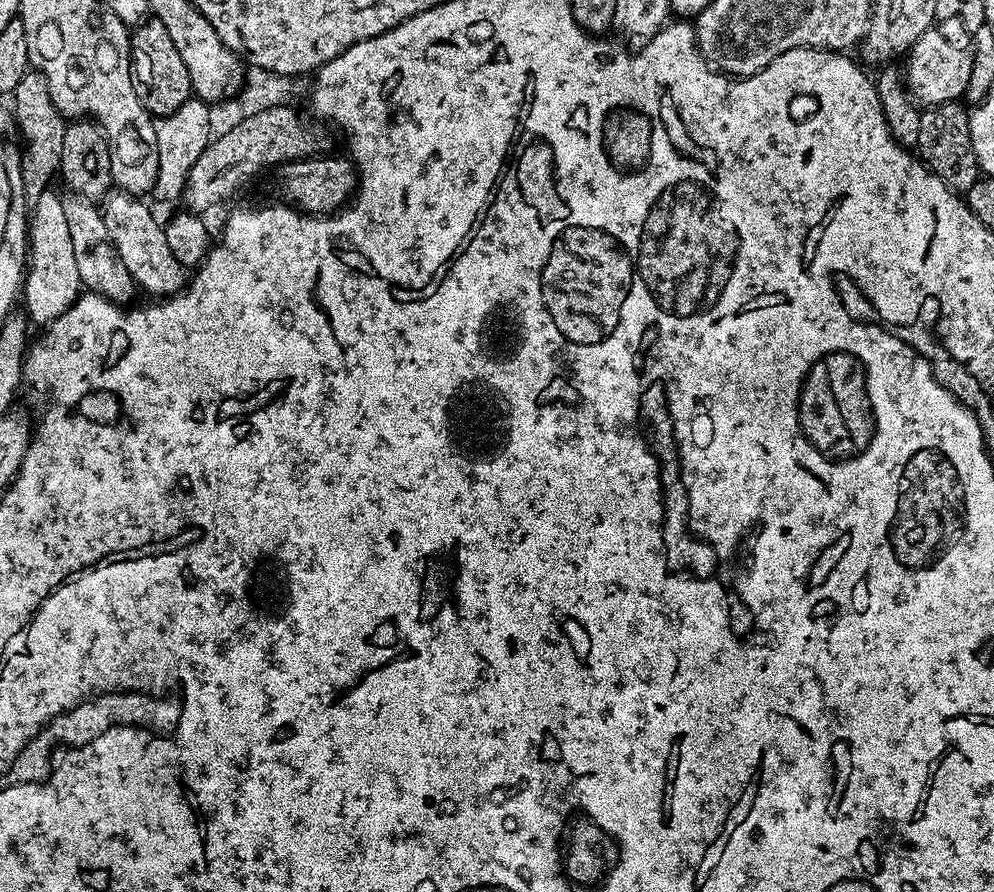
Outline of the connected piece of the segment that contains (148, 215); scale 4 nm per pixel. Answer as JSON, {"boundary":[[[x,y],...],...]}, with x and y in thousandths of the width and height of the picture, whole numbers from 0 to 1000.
{"boundary":[[[114,214],[104,225],[103,239],[107,258],[114,269],[119,285],[123,287],[127,300],[136,314],[138,324],[150,327],[153,332],[172,334],[187,323],[187,302],[175,289],[171,271],[167,271],[165,251],[157,248],[157,242],[145,230],[144,223],[131,220],[128,215]]]}

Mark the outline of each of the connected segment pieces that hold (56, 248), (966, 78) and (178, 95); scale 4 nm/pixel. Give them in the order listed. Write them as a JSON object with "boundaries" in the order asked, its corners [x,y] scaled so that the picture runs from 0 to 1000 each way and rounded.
{"boundaries":[[[[49,213],[30,235],[28,294],[22,328],[22,345],[33,364],[53,363],[60,354],[73,349],[76,335],[82,328],[74,277],[70,271],[69,250],[66,249],[62,224]]],[[[948,22],[920,47],[907,72],[910,95],[921,115],[926,119],[953,117],[969,109],[976,92],[978,77],[978,43],[966,22]]],[[[150,20],[132,37],[133,52],[133,95],[143,114],[143,119],[154,131],[160,132],[175,128],[194,107],[191,83],[187,83],[187,73],[179,61],[175,47],[171,47],[171,37],[163,25]]]]}

